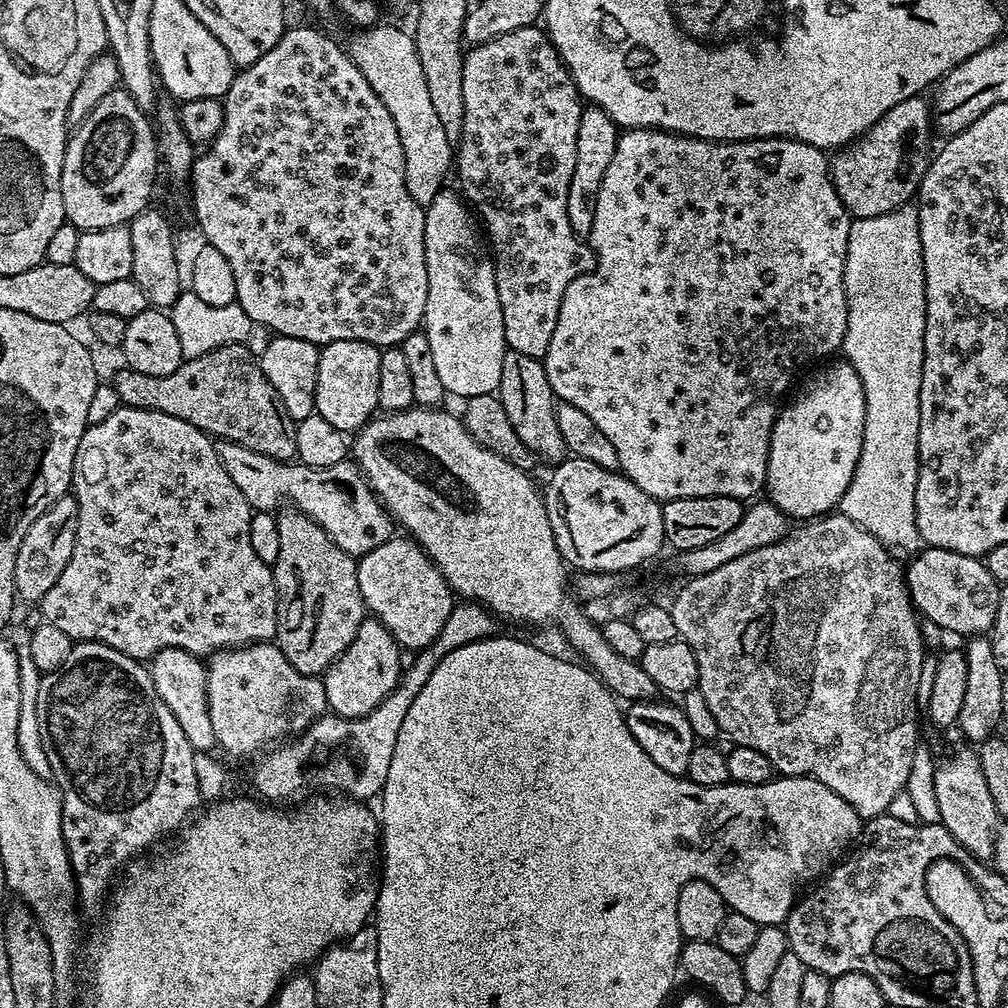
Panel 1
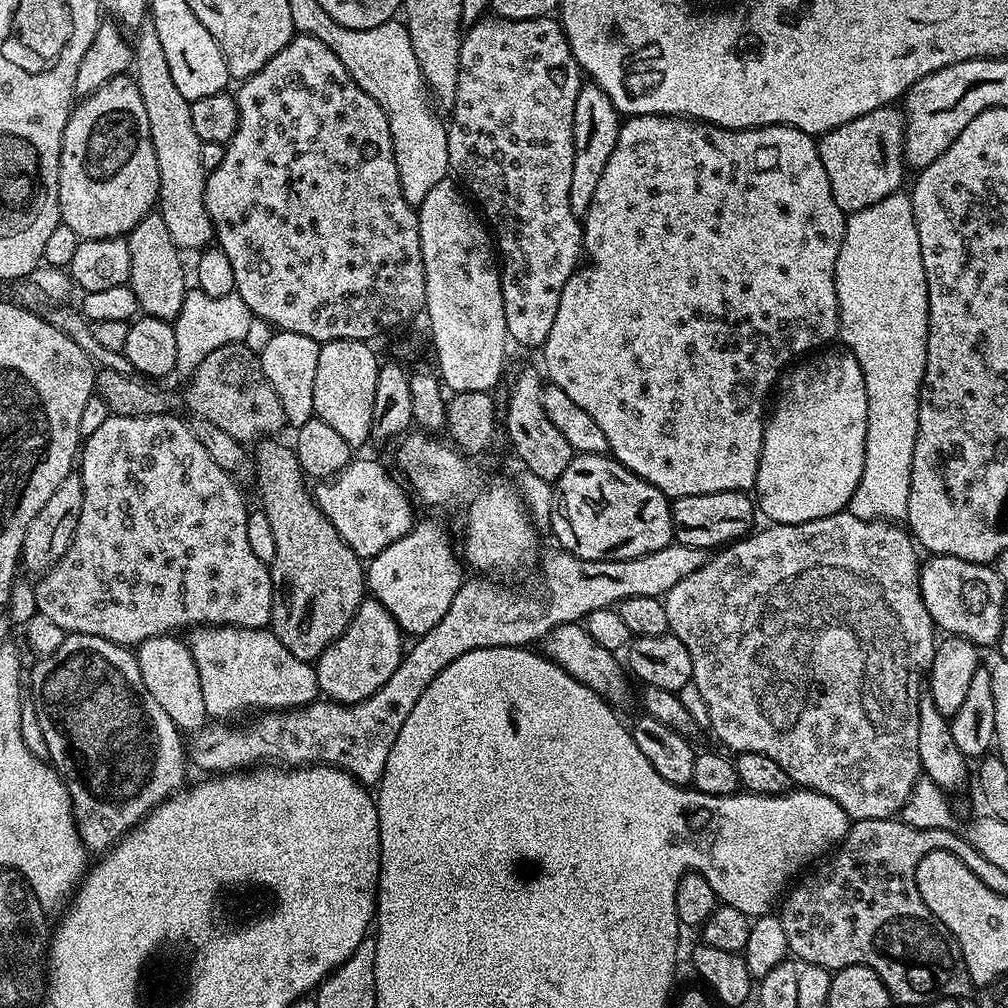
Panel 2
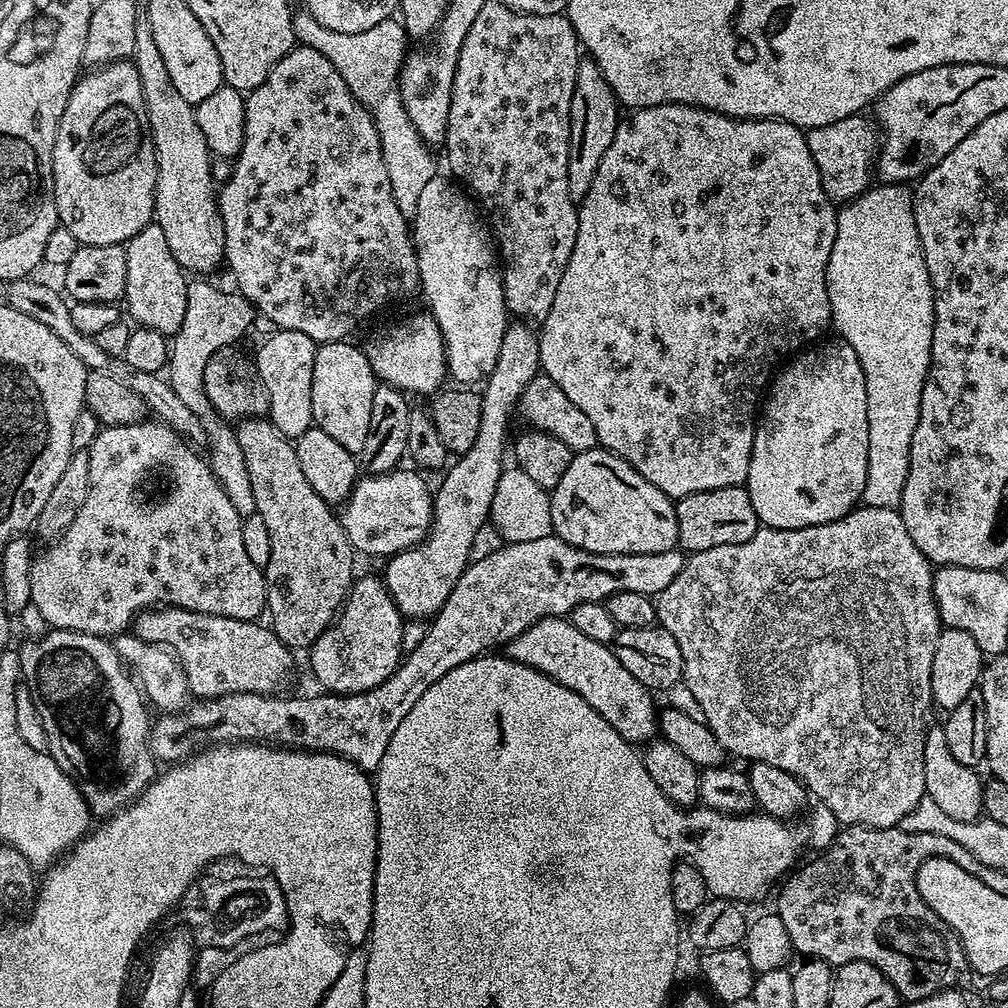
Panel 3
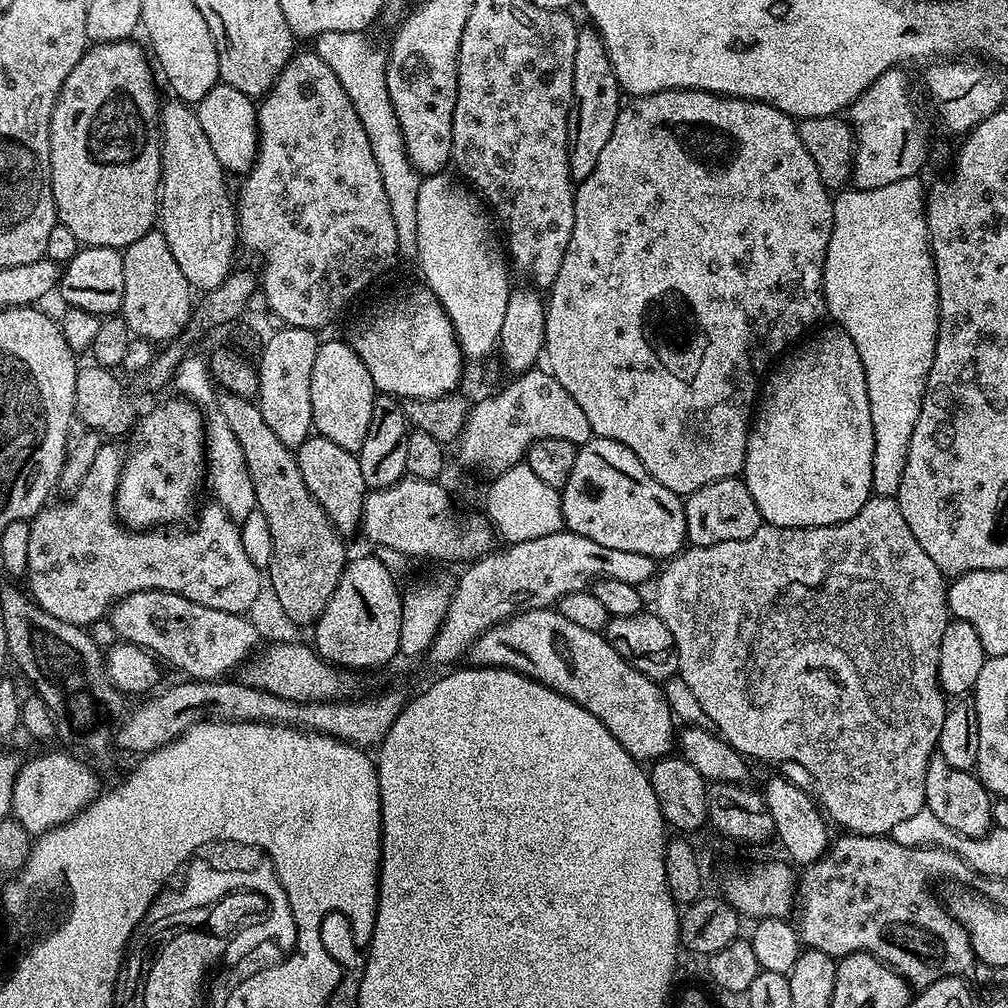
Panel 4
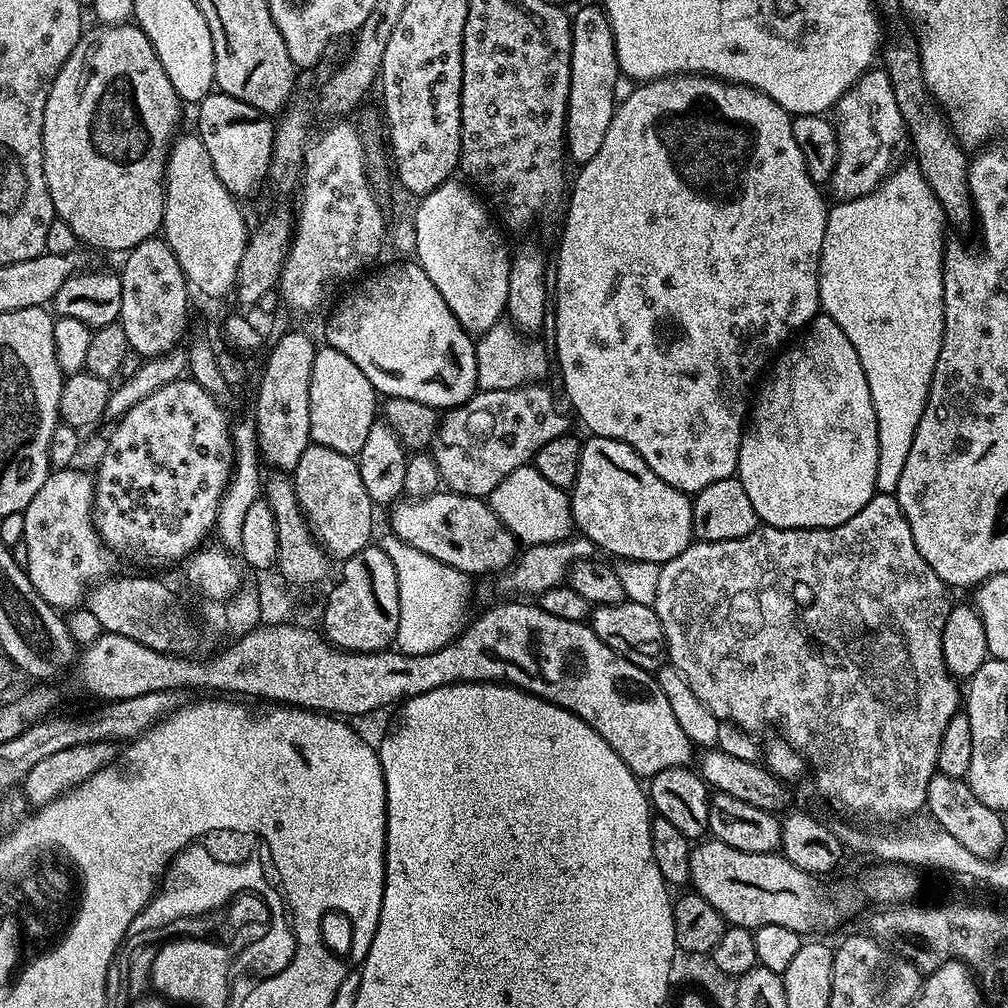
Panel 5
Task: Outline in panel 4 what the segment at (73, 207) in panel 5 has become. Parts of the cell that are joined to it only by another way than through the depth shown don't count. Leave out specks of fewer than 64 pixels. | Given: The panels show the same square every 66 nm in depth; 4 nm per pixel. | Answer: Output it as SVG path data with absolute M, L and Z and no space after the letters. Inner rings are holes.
M129 38L110 42L109 44L92 44L84 53L84 57L77 62L74 70L66 78L62 90L56 99L54 114L50 118L50 170L52 171L52 188L56 218L80 240L81 245L90 248L129 248L142 234L153 231L158 220L158 193L160 180L160 109L162 97L156 93L156 80L152 77L153 65L150 56L136 45L135 39Z

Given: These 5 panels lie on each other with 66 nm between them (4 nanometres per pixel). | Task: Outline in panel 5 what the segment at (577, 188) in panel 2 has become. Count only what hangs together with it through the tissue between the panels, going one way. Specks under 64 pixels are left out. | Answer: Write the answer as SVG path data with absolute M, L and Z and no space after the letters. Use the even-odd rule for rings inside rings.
M599 3L584 4L571 13L572 45L570 46L570 94L568 119L564 121L566 156L573 165L590 162L610 130L612 115L616 113L618 95L616 83L622 80L620 63L614 46L614 30L610 30L608 16Z

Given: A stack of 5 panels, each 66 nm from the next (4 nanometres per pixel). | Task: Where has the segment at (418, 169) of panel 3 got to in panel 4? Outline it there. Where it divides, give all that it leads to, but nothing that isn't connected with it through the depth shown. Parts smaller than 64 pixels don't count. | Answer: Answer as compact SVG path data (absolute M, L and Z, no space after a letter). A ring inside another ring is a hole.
M323 32L315 37L314 51L334 74L338 74L338 82L342 82L354 110L358 110L358 118L362 118L362 126L366 126L366 138L370 138L374 160L378 162L378 170L382 170L386 198L390 198L390 214L394 214L394 228L398 230L399 255L410 262L415 261L418 254L418 190L422 176L406 154L398 114L394 114L394 102L390 102L386 84L388 53L372 44L364 32Z

